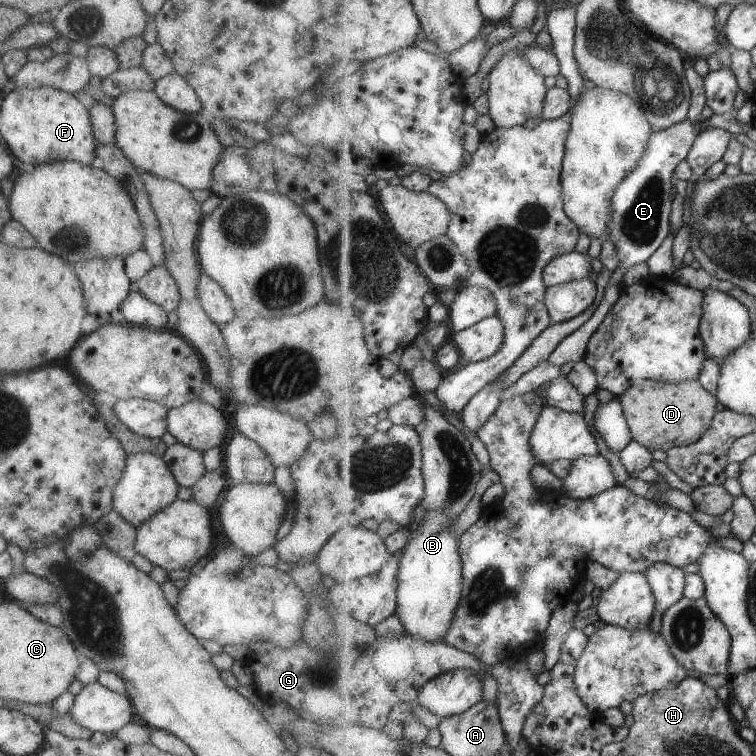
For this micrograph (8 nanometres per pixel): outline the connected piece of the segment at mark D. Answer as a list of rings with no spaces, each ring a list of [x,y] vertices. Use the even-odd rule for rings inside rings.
[[[644,379],[620,396],[634,441],[651,452],[667,452],[674,447],[701,440],[717,415],[718,397],[701,386],[699,380],[666,382]]]

